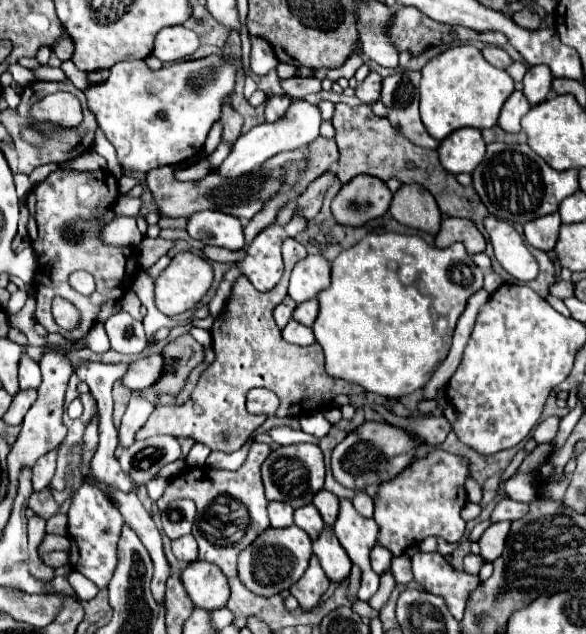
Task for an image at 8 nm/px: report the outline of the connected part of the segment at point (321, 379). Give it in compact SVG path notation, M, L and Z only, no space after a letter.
M295 239L283 241L285 273L269 293L257 291L243 275L237 277L231 289L231 297L225 305L225 311L221 313L221 317L215 321L215 327L211 329L213 349L217 353L217 359L199 377L199 383L187 403L157 407L149 415L141 431L137 431L135 439L147 439L153 435L191 437L213 451L233 453L267 419L267 415L251 415L245 409L245 395L253 387L271 389L279 397L279 409L275 413L277 417L301 417L303 413L311 415L311 407L313 411L325 409L341 393L343 395L363 393L361 385L327 375L325 359L319 343L313 343L309 347L287 343L281 337L281 331L273 319L273 309L287 295L291 269L305 255L307 255L305 247Z

